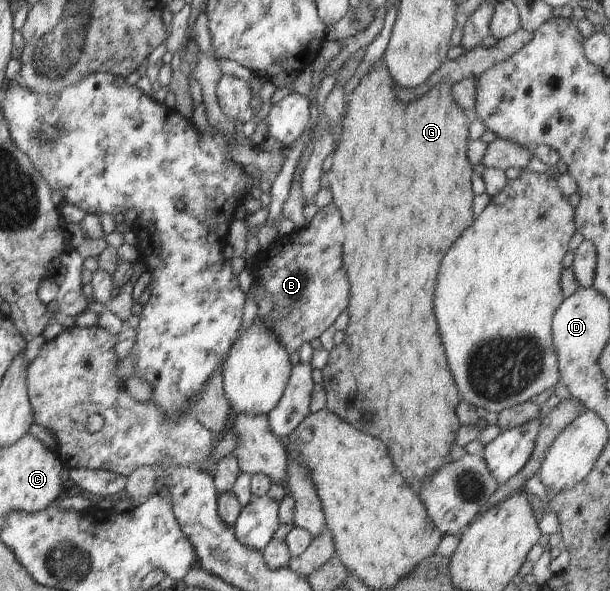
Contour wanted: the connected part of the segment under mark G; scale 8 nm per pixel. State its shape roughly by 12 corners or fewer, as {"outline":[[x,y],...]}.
{"outline":[[451,82],[351,93],[329,189],[351,321],[326,410],[416,489],[459,393],[433,315],[473,223]]}

